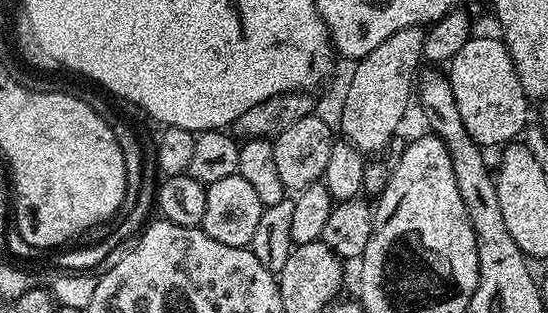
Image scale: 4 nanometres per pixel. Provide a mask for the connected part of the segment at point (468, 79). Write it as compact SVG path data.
M472 35L449 61L449 68L457 114L461 114L461 122L465 122L465 130L473 142L484 150L490 150L518 141L527 124L529 97L521 86L521 78L513 66L506 43L491 36Z

